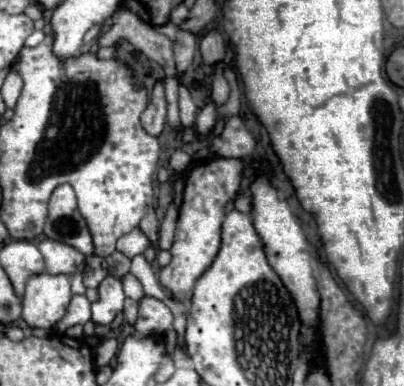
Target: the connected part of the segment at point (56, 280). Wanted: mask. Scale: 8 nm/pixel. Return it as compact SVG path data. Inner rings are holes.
M36 275L26 283L22 299L22 319L30 327L52 329L64 317L72 299L68 275Z

